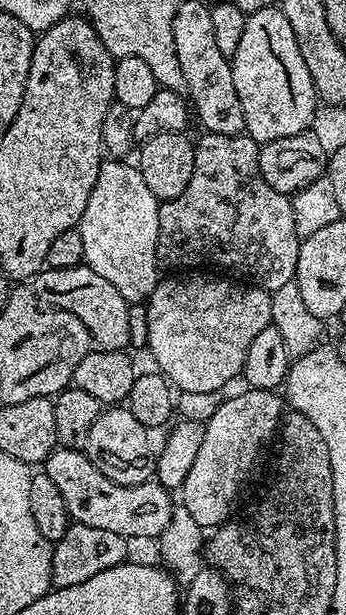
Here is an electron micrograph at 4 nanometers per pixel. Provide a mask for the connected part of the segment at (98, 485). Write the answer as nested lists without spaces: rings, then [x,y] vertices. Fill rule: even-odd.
[[[57,448],[46,463],[46,472],[66,500],[68,517],[73,523],[81,522],[90,528],[106,528],[118,536],[159,539],[172,520],[174,503],[170,490],[159,481],[144,482],[141,486],[123,486],[110,480],[96,467],[87,453]]]

